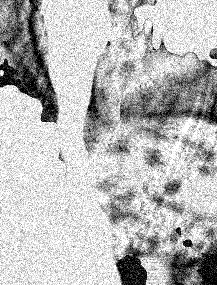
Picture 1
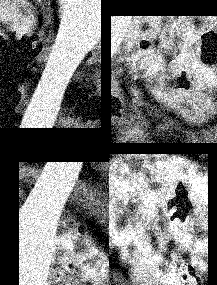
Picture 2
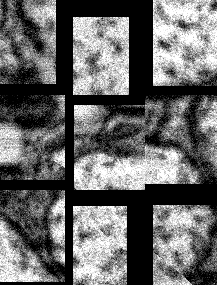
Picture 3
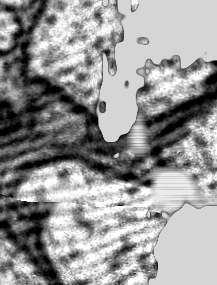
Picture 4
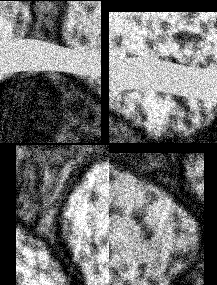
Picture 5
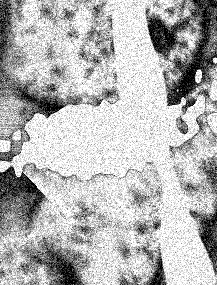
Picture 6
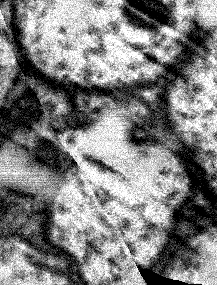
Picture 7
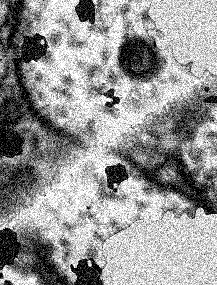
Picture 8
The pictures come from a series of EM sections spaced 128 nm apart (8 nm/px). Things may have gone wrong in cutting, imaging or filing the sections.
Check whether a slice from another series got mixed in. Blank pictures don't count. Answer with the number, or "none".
none

